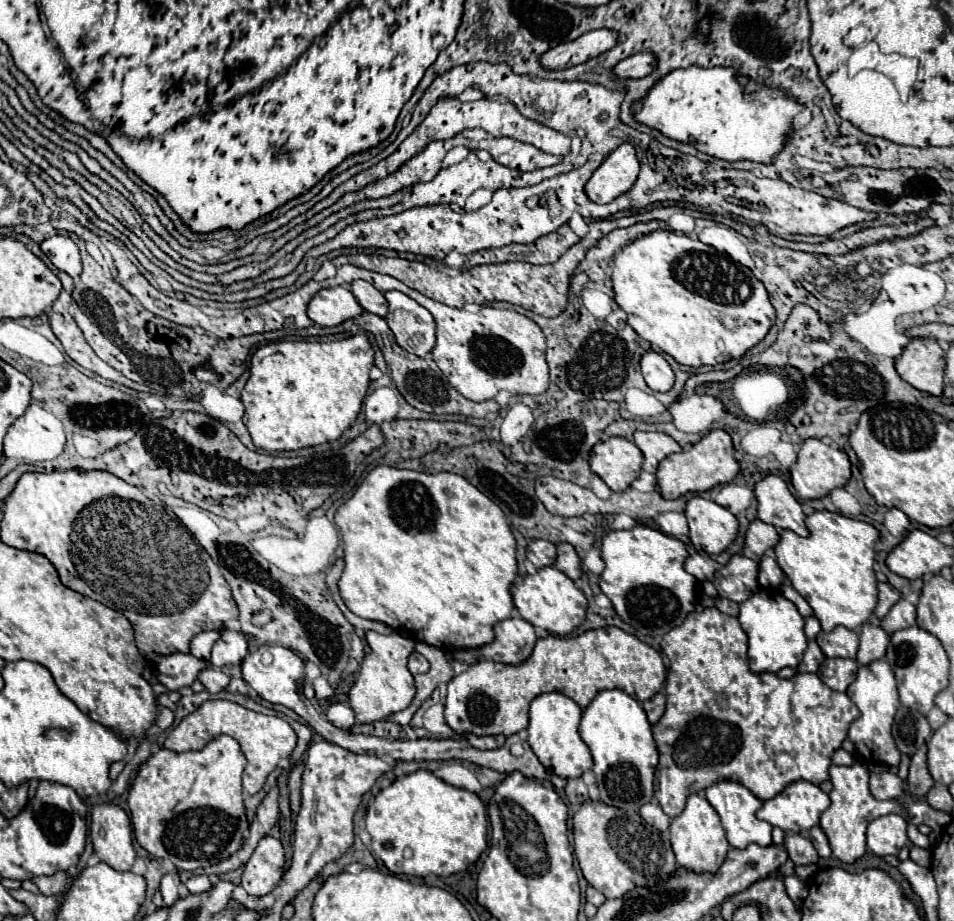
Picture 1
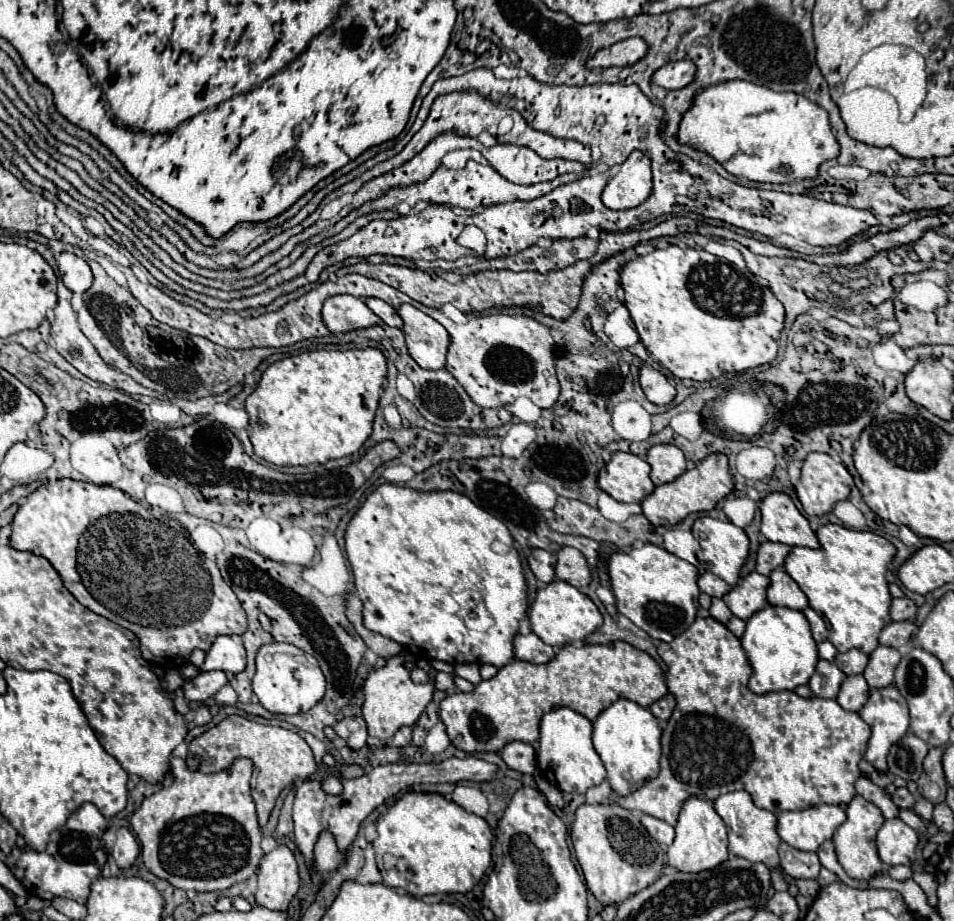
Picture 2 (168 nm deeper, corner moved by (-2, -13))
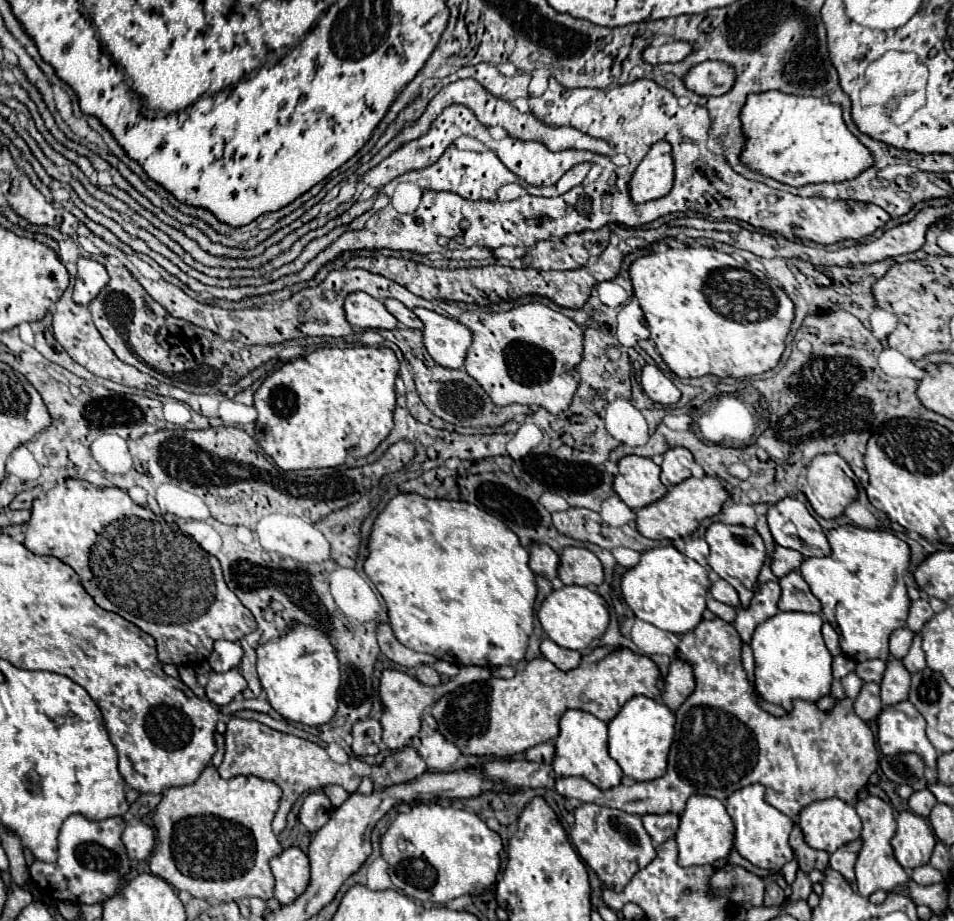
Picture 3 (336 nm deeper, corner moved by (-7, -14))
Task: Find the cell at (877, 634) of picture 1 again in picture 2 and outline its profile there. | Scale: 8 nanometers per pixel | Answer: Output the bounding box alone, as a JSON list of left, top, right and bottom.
[864,646,900,688]

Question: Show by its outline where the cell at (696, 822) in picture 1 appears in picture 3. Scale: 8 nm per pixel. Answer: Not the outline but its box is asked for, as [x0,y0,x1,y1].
[675,795,735,867]

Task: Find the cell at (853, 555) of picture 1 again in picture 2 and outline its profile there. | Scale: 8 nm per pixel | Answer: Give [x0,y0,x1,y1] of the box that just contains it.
[784,524,896,654]

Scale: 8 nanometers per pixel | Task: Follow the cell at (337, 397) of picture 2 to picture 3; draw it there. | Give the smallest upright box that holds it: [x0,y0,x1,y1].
[255,347,399,469]

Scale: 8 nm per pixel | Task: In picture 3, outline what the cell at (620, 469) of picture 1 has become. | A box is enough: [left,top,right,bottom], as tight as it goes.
[613,455,667,509]

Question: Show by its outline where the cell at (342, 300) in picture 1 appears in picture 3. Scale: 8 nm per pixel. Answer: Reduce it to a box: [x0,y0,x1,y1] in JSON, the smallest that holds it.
[345,291,397,329]

